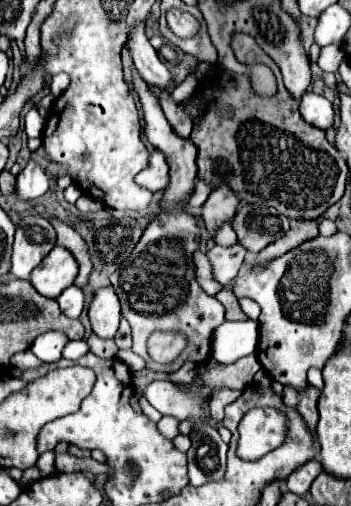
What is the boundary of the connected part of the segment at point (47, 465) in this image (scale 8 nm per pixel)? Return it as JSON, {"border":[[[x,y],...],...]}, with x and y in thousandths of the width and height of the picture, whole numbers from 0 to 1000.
{"border":[[[128,893],[128,897],[111,901],[111,909],[105,909],[105,925],[111,925],[111,933],[117,933],[123,941],[157,933],[157,913],[140,905],[140,893]]]}

